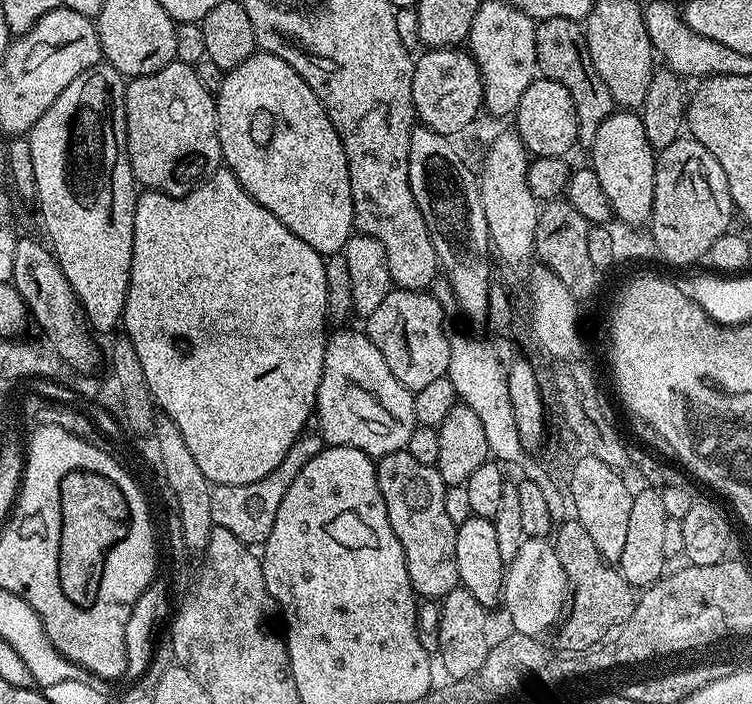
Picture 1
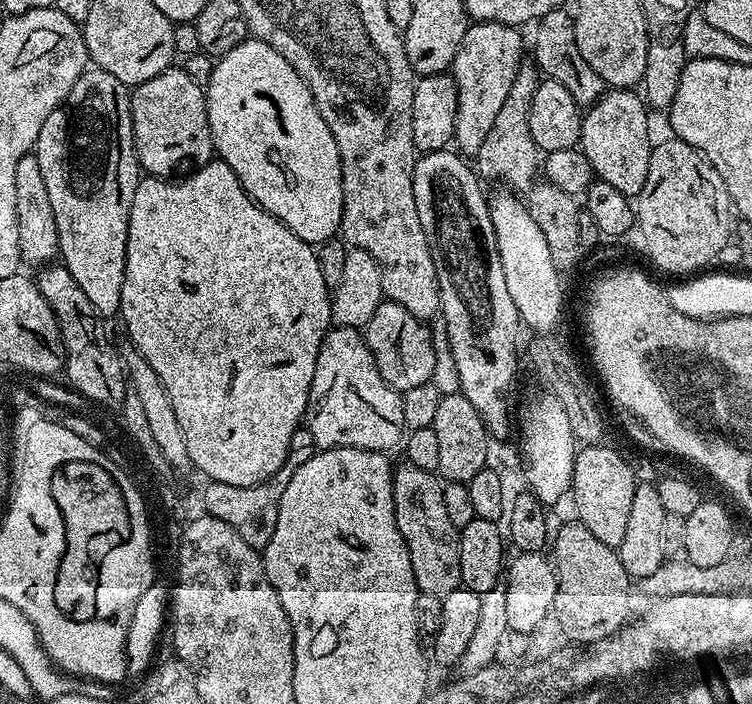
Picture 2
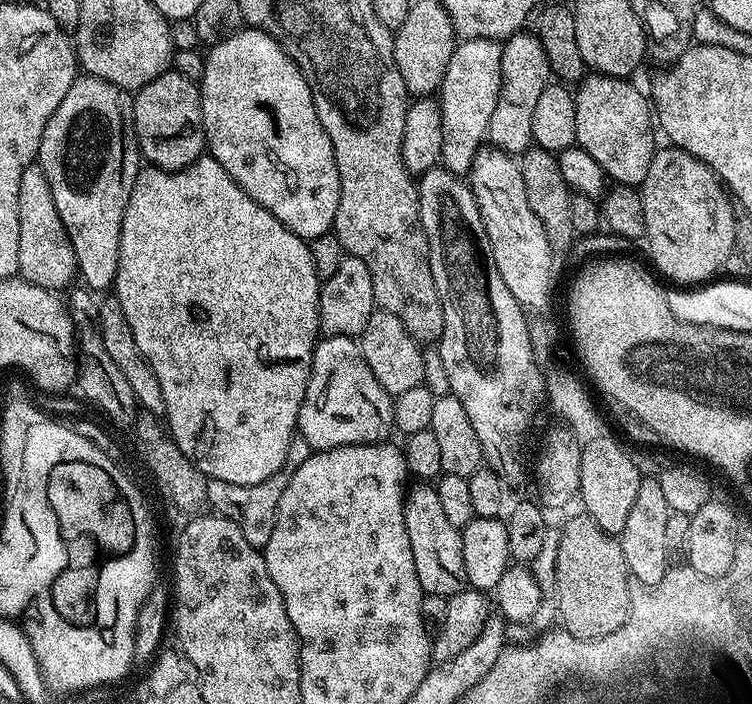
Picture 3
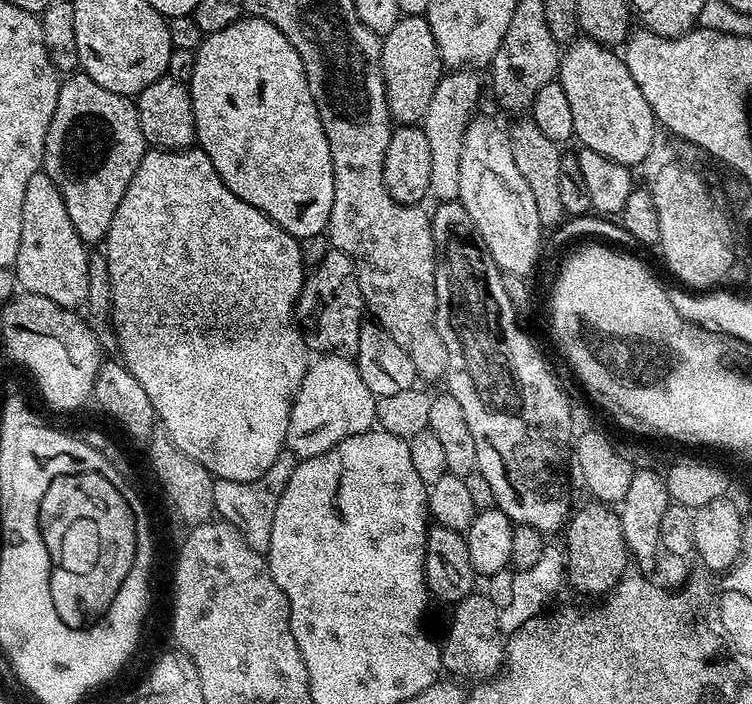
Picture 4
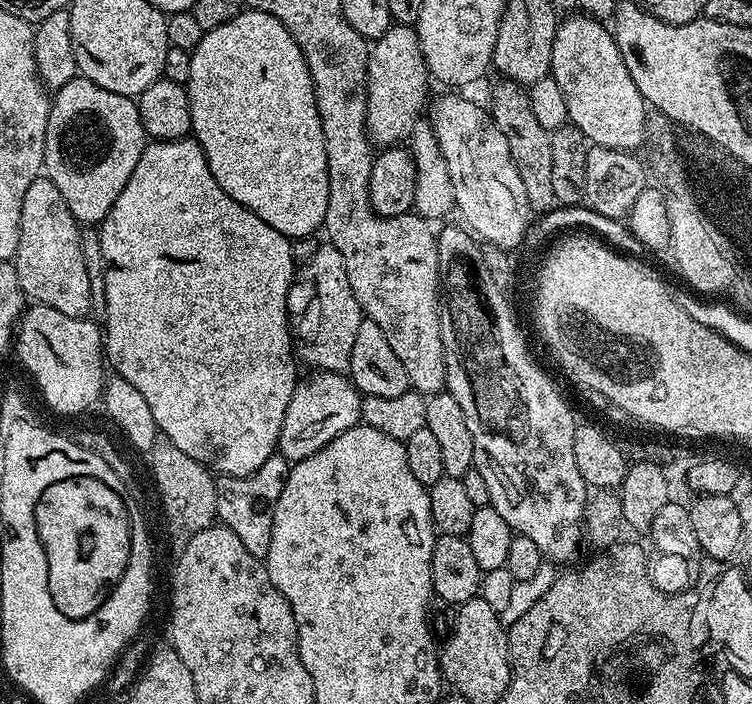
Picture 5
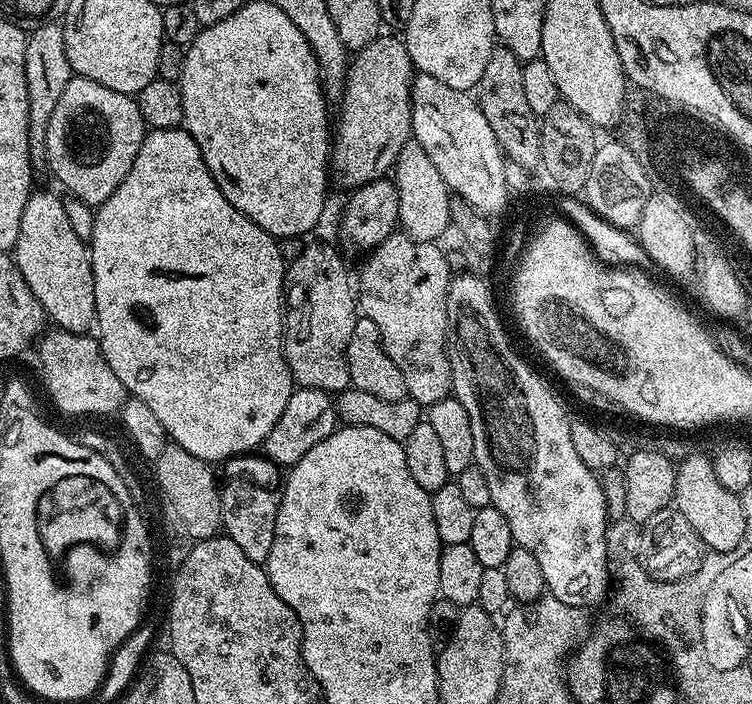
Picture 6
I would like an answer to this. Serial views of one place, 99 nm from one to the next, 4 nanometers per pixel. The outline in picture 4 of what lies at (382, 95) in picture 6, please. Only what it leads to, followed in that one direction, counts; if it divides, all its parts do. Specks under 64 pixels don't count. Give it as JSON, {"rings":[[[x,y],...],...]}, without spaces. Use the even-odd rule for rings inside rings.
{"rings":[[[401,15],[394,30],[381,39],[380,72],[384,76],[384,98],[389,117],[400,126],[419,125],[442,75],[440,51],[424,16]]]}

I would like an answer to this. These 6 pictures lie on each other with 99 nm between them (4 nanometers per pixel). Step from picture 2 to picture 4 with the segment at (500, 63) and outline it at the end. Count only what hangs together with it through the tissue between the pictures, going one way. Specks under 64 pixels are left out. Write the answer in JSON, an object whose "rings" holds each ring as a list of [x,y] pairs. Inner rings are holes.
{"rings":[[[452,70],[441,75],[422,121],[426,146],[430,148],[428,191],[433,197],[436,195],[435,199],[440,202],[458,197],[458,158],[464,134],[474,116],[472,111],[476,108],[476,99],[480,96],[480,80],[476,75],[472,70]]]}

